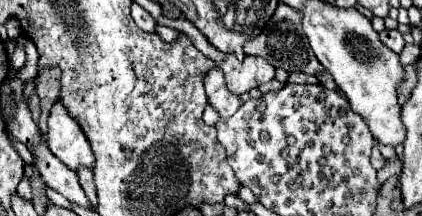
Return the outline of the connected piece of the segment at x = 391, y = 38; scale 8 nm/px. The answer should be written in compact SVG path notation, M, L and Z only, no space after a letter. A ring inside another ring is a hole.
M384 30L384 32L380 32L380 40L390 48L390 50L394 50L394 52L400 52L402 48L404 48L404 38L402 38L402 34L398 32L398 30Z

